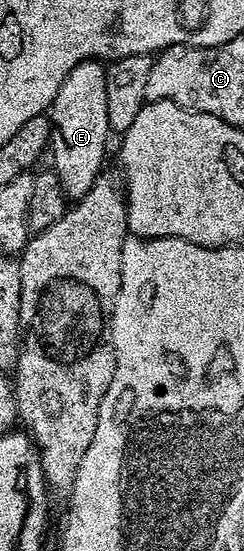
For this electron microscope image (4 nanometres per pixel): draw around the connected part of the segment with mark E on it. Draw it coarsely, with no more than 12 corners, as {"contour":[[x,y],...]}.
{"contour":[[106,67],[64,77],[48,118],[67,200],[107,166]]}

